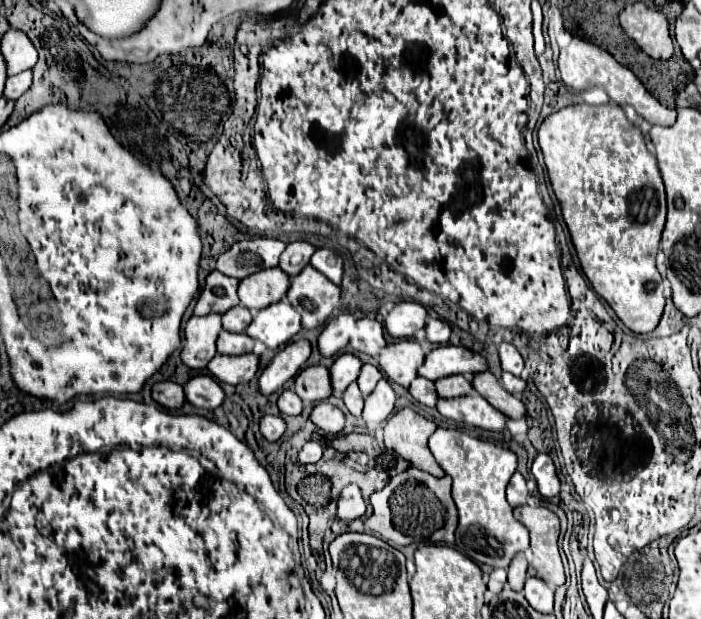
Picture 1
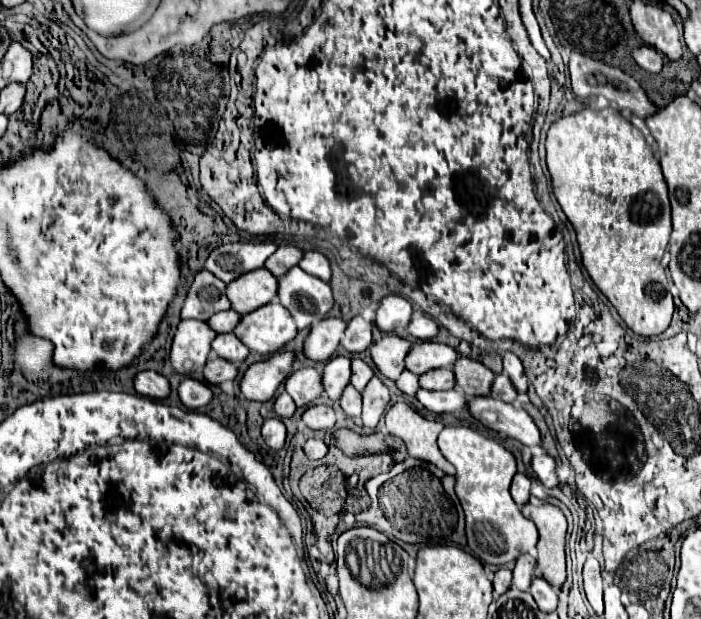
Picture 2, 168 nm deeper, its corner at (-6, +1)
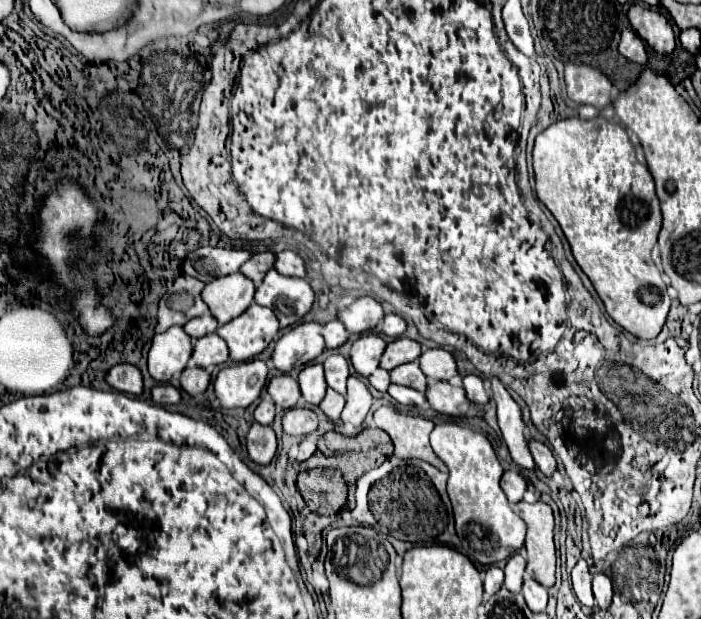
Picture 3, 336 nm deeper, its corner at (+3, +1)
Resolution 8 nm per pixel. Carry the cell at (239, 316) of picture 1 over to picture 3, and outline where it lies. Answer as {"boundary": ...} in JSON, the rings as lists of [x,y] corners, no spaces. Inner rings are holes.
{"boundary":[[[206,313],[206,315],[202,315],[202,317],[196,317],[196,319],[188,321],[188,323],[184,325],[184,329],[188,331],[188,335],[190,335],[192,339],[198,339],[198,337],[204,337],[204,335],[208,335],[208,333],[214,333],[214,331],[218,329],[218,321],[216,321],[210,313]]]}

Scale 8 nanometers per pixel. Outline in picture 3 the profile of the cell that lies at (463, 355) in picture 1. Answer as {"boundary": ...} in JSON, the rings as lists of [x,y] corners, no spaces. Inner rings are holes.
{"boundary":[[[402,337],[402,339],[396,339],[396,341],[388,343],[388,347],[384,351],[384,357],[380,359],[380,367],[386,369],[386,371],[392,371],[398,365],[418,361],[420,355],[422,355],[422,347],[416,341]]]}

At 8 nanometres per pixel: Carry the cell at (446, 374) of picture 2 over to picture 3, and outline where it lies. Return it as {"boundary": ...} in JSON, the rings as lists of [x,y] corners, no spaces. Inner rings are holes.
{"boundary":[[[412,361],[412,363],[406,363],[406,365],[392,369],[390,379],[398,385],[406,385],[406,387],[412,387],[416,391],[426,391],[426,387],[428,387],[426,375],[422,373],[418,361]]]}

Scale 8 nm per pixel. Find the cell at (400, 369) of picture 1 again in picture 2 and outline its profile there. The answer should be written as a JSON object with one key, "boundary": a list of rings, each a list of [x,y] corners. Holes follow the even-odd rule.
{"boundary":[[[385,335],[377,343],[373,343],[369,347],[369,351],[371,351],[371,359],[373,359],[377,371],[383,377],[389,377],[395,381],[401,375],[401,371],[405,369],[405,355],[407,355],[409,347],[411,347],[411,343],[403,337]]]}

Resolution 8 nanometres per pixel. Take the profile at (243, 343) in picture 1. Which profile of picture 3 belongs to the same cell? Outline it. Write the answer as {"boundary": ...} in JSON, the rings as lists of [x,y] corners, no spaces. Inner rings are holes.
{"boundary":[[[210,333],[210,335],[204,335],[204,337],[194,341],[192,363],[198,367],[204,367],[204,369],[210,369],[210,367],[216,367],[220,363],[226,363],[230,357],[228,353],[230,351],[228,351],[226,341],[222,341],[220,335]]]}

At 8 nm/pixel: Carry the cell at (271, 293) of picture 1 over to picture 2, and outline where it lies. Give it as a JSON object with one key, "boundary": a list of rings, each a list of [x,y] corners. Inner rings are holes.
{"boundary":[[[261,267],[253,273],[243,273],[237,277],[237,281],[231,281],[225,293],[231,301],[231,307],[239,315],[245,315],[277,297],[277,279],[265,267]]]}

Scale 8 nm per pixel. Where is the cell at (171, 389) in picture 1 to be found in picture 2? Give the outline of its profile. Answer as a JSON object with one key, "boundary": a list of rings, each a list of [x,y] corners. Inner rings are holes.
{"boundary":[[[141,371],[133,377],[133,387],[139,395],[151,399],[165,399],[169,395],[169,381],[155,371]]]}

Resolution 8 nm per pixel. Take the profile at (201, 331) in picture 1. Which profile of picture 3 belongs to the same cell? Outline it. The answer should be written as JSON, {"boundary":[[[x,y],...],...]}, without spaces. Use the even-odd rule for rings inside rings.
{"boundary":[[[174,325],[168,331],[154,335],[148,353],[150,375],[160,383],[168,383],[174,375],[186,369],[192,357],[192,349],[192,337],[184,331],[182,325]]]}

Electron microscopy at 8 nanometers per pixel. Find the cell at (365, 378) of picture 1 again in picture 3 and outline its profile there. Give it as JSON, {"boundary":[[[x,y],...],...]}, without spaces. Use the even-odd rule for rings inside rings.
{"boundary":[[[330,355],[324,361],[324,371],[326,371],[326,383],[338,393],[346,393],[346,381],[350,377],[350,365],[342,355]]]}

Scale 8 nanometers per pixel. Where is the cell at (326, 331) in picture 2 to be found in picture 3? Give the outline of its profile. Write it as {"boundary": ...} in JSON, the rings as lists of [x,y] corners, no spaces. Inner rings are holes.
{"boundary":[[[300,323],[288,329],[276,343],[272,363],[280,371],[306,365],[324,351],[324,337],[320,323]]]}

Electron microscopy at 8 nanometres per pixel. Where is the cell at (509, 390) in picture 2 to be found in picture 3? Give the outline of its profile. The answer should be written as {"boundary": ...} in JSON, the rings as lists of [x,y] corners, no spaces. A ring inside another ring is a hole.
{"boundary":[[[466,375],[466,377],[464,377],[464,389],[466,389],[468,399],[474,401],[474,403],[486,405],[486,403],[490,401],[490,395],[488,395],[486,389],[484,389],[484,381],[482,381],[482,377],[478,377],[478,375]]]}

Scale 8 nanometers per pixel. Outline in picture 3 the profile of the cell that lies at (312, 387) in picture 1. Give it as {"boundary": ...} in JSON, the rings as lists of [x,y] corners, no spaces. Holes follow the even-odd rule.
{"boundary":[[[288,373],[270,379],[268,393],[272,395],[274,403],[278,407],[282,407],[282,409],[292,409],[298,403],[298,399],[302,397],[298,381],[292,375],[288,375]]]}

